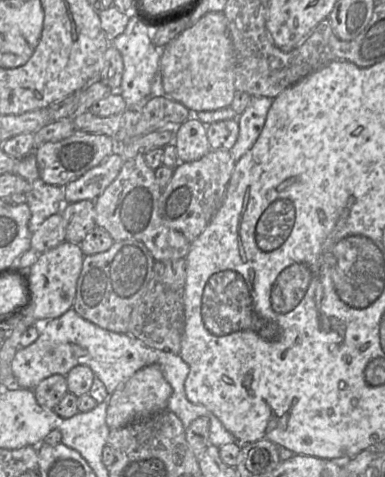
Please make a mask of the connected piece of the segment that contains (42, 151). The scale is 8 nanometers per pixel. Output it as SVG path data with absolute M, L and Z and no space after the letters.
M75 132L72 136L57 141L46 142L34 150L39 168L40 180L43 183L64 187L99 165L106 157L117 149L117 144L109 136Z

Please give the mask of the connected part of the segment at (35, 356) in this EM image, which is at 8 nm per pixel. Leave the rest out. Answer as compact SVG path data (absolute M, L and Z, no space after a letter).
M73 308L58 318L40 323L40 335L32 344L20 348L15 354L11 368L14 376L14 385L20 388L34 389L42 380L54 374L66 376L77 365L88 366L94 375L101 380L107 390L107 396L125 383L138 370L158 364L165 380L172 388L167 409L176 414L181 420L184 429L198 417L209 419L209 442L221 447L236 442L235 437L227 431L220 420L202 405L190 402L185 393L185 380L189 373L188 364L179 354L154 349L145 345L129 333L116 333L103 329L81 317Z

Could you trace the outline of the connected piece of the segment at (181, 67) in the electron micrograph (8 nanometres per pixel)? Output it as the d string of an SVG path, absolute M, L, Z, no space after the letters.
M210 12L190 25L161 49L159 91L187 107L192 114L229 107L236 93L235 51L229 36L228 22L223 12Z

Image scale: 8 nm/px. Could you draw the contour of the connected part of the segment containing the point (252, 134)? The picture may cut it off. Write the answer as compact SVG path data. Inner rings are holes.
M252 96L244 112L238 116L239 134L230 149L233 162L237 162L256 142L262 132L273 99L265 96Z

